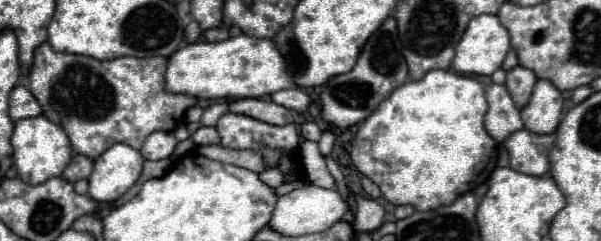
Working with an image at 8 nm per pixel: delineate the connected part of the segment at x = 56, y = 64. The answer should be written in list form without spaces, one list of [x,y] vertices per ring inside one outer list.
[[[43,43],[35,51],[33,69],[29,71],[29,89],[43,107],[43,115],[63,127],[71,139],[73,153],[95,161],[115,143],[127,143],[139,149],[141,131],[143,141],[157,129],[175,131],[185,111],[197,103],[195,97],[165,91],[165,63],[167,59],[163,57],[119,57],[99,61],[85,55],[57,53],[49,43]]]

